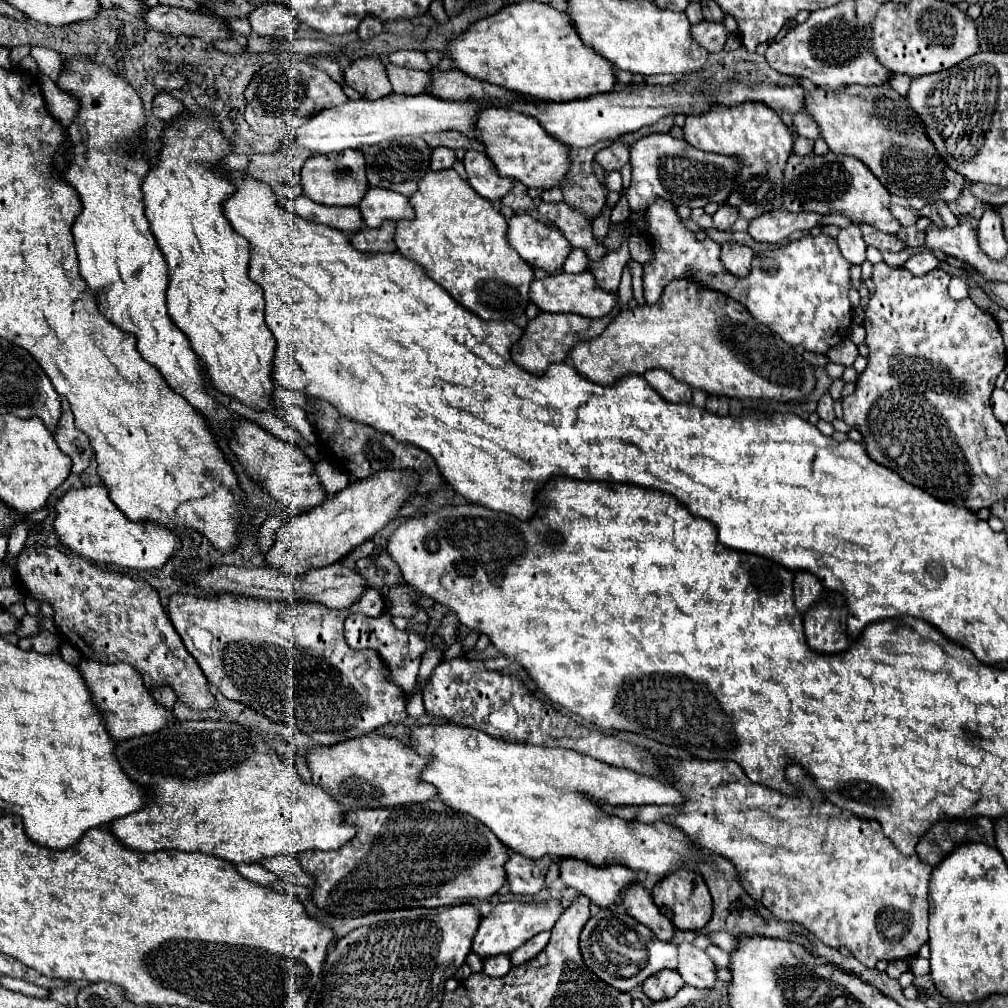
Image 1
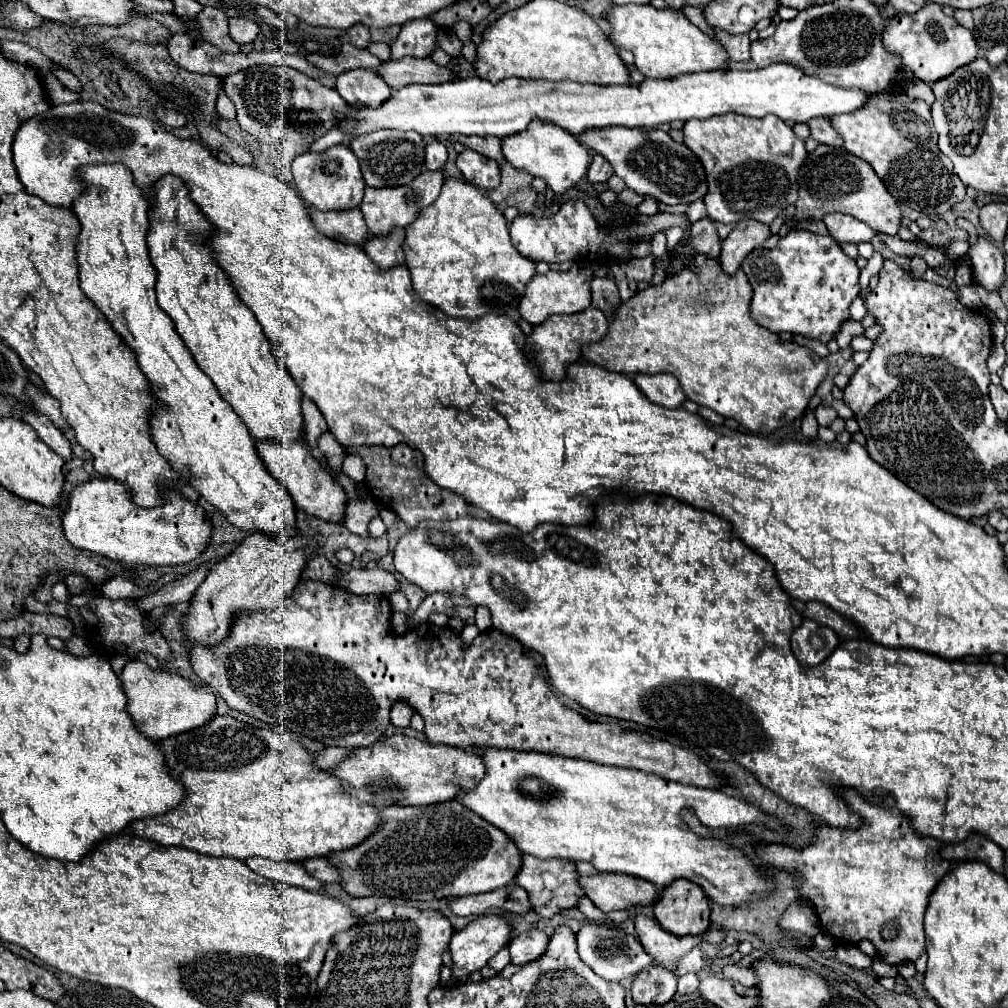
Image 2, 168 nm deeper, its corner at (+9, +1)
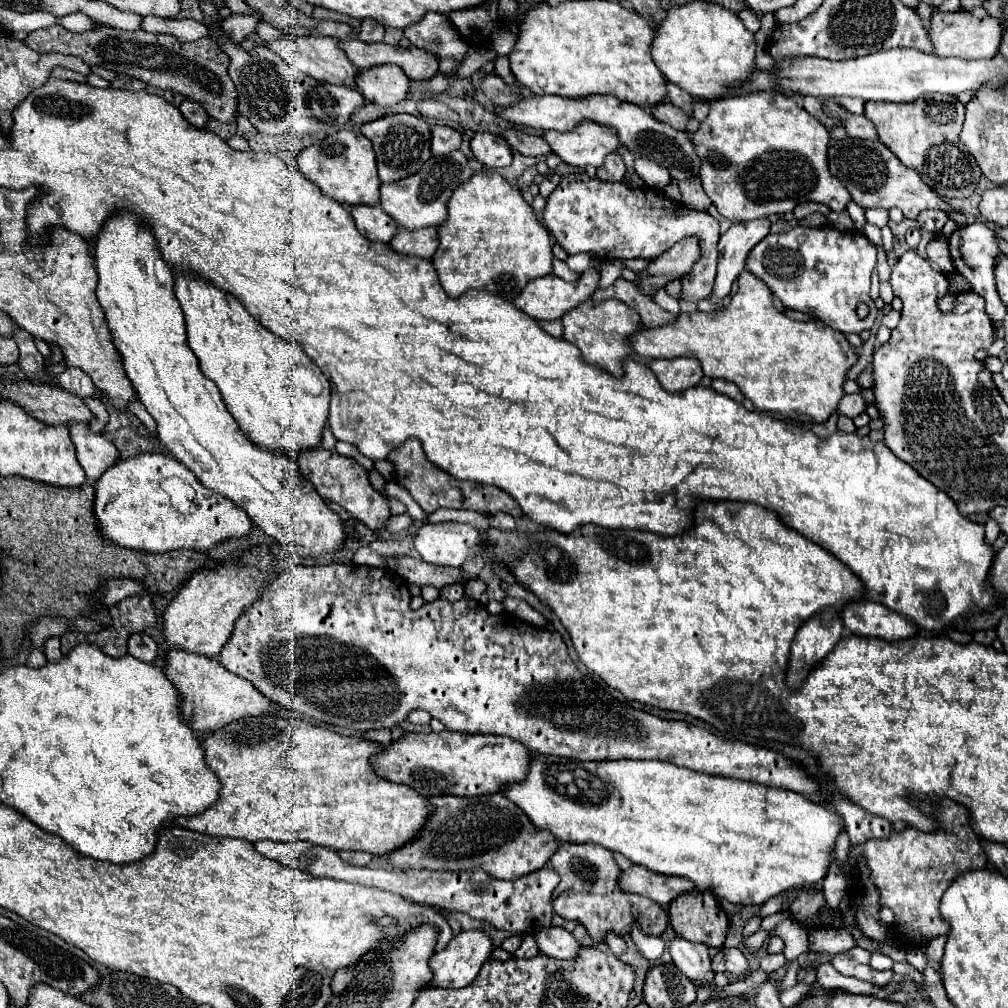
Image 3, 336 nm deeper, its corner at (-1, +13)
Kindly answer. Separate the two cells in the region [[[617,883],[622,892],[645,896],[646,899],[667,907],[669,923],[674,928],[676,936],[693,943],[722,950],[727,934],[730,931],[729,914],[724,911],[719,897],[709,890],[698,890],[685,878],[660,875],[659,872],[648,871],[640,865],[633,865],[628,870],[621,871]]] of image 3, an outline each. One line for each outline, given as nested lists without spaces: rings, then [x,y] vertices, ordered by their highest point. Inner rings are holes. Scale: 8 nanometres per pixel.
[[[633,865],[628,870],[621,871],[617,883],[622,892],[645,896],[663,907],[669,906],[678,895],[696,889],[691,880],[660,875],[659,872],[648,871],[640,865]]]
[[[694,889],[677,896],[667,906],[669,923],[674,928],[676,936],[693,943],[702,943],[706,946],[722,950],[727,934],[730,931],[729,914],[724,911],[719,897],[709,890]]]

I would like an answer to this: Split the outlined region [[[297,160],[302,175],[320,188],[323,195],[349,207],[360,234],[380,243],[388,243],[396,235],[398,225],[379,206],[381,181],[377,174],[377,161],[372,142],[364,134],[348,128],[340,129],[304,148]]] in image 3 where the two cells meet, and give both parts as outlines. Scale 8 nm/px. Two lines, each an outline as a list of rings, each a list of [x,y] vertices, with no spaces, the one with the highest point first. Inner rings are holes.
[[[340,129],[335,134],[328,135],[318,143],[312,144],[300,151],[297,157],[300,172],[309,181],[312,181],[317,188],[320,188],[323,195],[337,200],[345,206],[368,204],[373,205],[379,203],[380,200],[380,177],[377,174],[377,161],[372,142],[361,134],[360,131],[352,129]]]
[[[379,203],[349,205],[348,207],[356,228],[368,240],[388,243],[396,235],[398,225],[380,208]]]

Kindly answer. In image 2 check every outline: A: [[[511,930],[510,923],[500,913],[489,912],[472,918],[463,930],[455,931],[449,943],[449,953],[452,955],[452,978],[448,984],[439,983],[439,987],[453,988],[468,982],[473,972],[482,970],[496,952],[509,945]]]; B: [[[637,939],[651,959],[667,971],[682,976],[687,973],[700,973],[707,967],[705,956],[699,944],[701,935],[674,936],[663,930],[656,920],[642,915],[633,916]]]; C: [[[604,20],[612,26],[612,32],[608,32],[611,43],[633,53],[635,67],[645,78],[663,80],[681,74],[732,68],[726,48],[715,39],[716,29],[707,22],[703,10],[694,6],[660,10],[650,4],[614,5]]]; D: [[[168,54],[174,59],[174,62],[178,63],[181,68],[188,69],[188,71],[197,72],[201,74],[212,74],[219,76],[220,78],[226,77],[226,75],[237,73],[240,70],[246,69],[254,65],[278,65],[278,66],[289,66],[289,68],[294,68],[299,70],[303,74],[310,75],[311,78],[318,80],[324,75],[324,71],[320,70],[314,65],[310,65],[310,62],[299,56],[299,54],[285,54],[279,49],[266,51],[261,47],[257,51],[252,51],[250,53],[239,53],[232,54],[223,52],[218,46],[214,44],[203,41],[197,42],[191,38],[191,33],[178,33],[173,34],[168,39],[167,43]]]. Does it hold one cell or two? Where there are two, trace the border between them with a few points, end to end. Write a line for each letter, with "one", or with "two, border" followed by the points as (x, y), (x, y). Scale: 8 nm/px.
A: one
B: two, border (698, 945), (676, 965), (677, 974)
C: two, border (680, 9), (694, 24), (714, 37)
D: one

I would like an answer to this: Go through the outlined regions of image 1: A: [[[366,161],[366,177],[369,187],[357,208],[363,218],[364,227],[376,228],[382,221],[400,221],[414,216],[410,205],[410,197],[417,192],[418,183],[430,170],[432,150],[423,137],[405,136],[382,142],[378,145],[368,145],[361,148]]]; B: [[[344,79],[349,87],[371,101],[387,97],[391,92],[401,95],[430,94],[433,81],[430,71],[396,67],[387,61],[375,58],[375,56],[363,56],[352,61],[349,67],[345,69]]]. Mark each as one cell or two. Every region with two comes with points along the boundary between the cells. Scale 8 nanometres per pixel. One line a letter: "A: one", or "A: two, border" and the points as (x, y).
A: two, border (370, 186), (389, 188), (409, 198)
B: two, border (385, 61), (386, 75), (393, 91)

